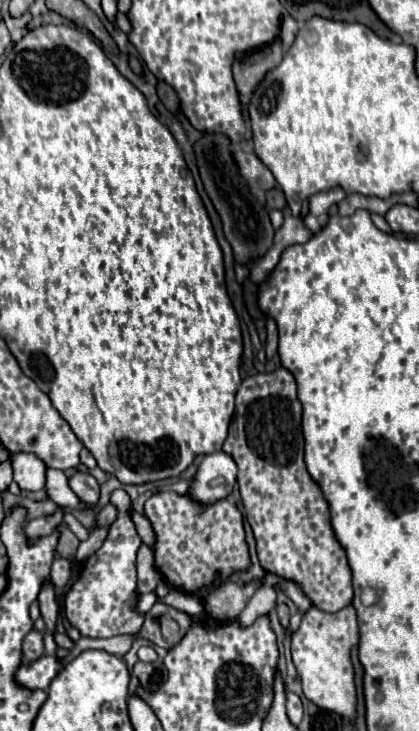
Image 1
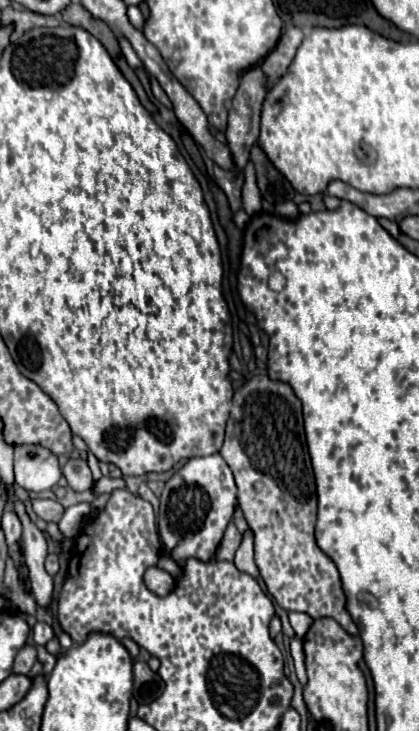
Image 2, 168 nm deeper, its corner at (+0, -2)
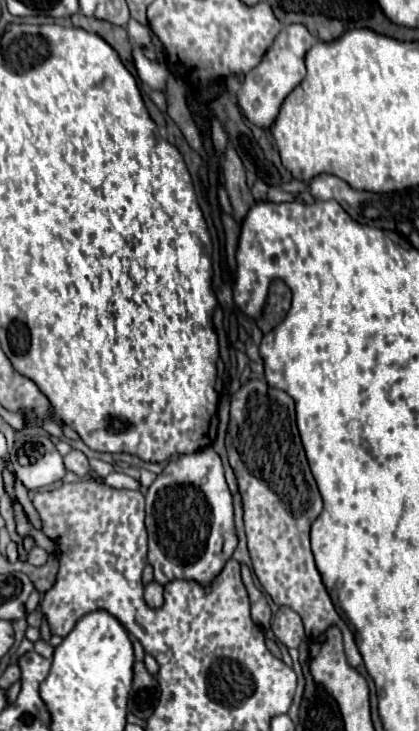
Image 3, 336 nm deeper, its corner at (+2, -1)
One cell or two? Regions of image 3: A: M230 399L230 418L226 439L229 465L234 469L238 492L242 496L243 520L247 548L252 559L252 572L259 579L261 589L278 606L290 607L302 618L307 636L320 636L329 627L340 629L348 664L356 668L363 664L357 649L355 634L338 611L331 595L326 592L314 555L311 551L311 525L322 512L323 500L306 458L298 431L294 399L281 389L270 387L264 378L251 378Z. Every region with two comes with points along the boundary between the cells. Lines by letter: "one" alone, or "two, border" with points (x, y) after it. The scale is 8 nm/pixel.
A: one

